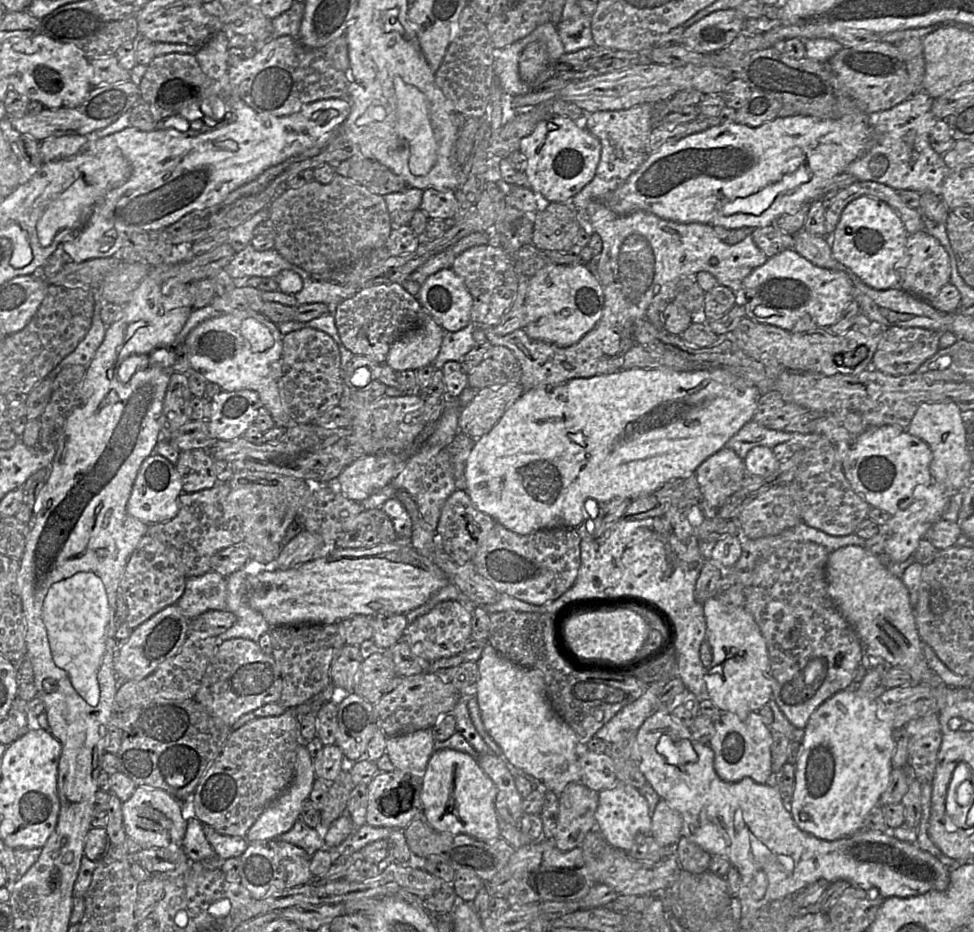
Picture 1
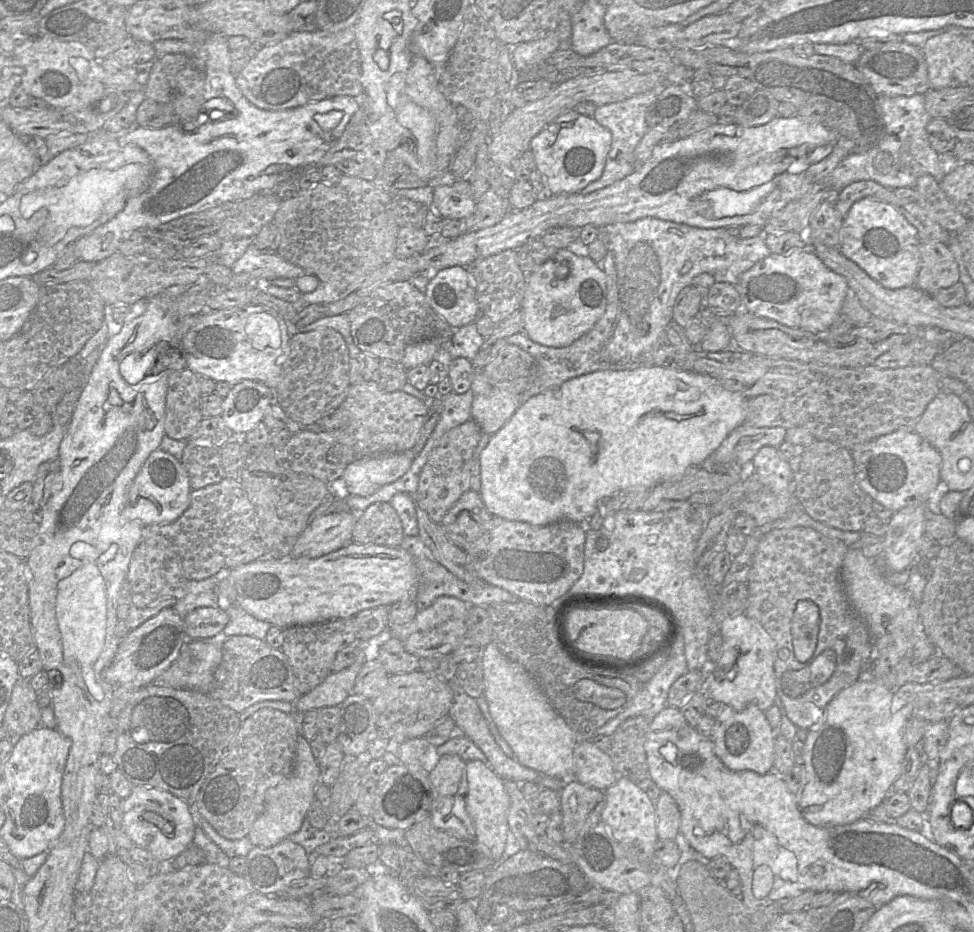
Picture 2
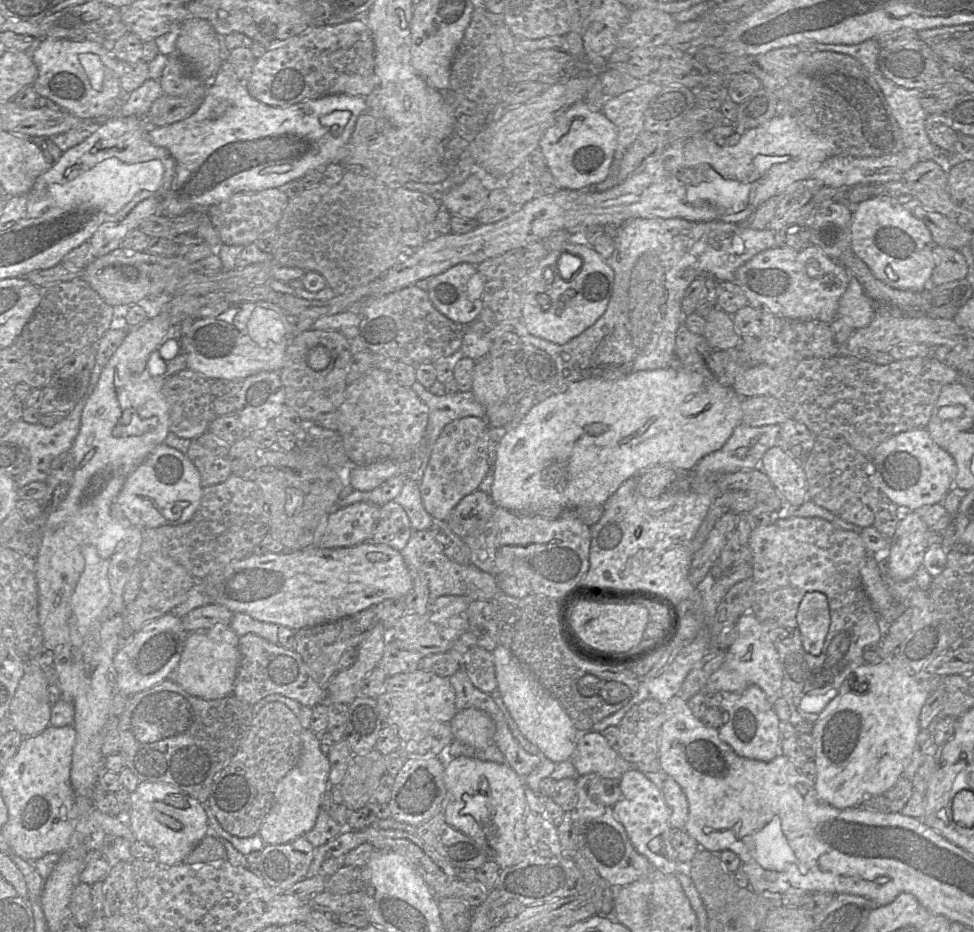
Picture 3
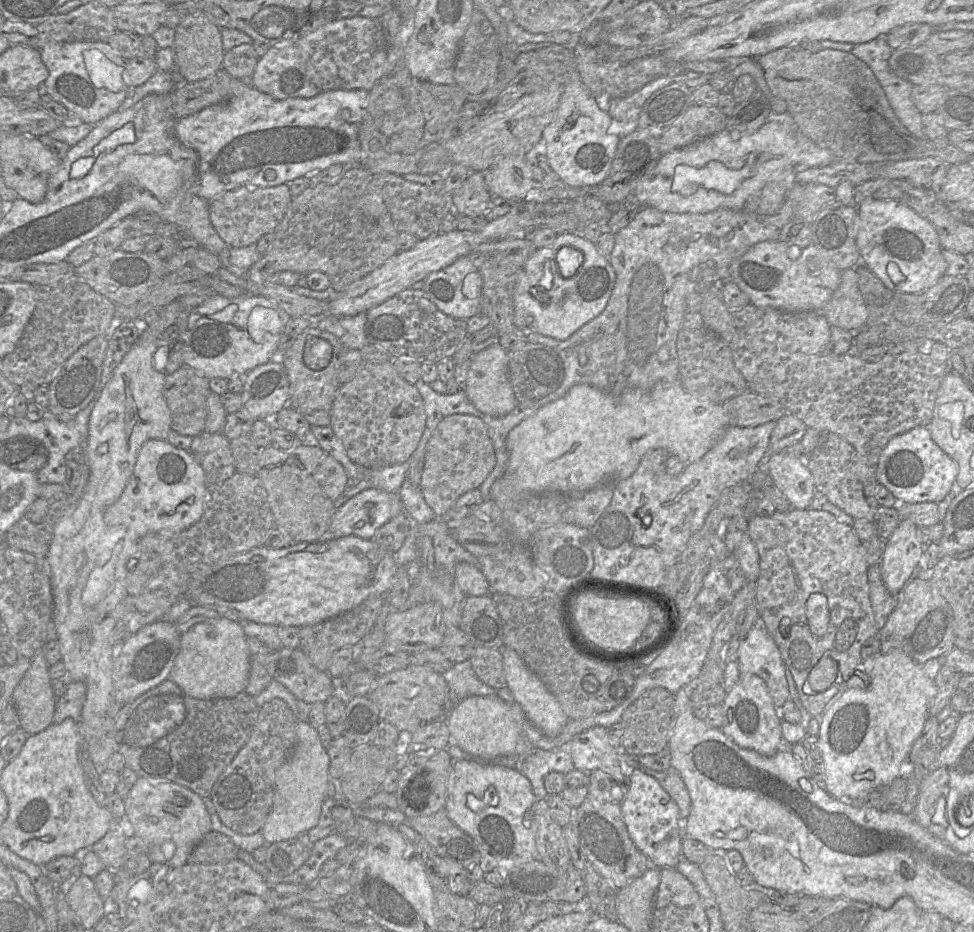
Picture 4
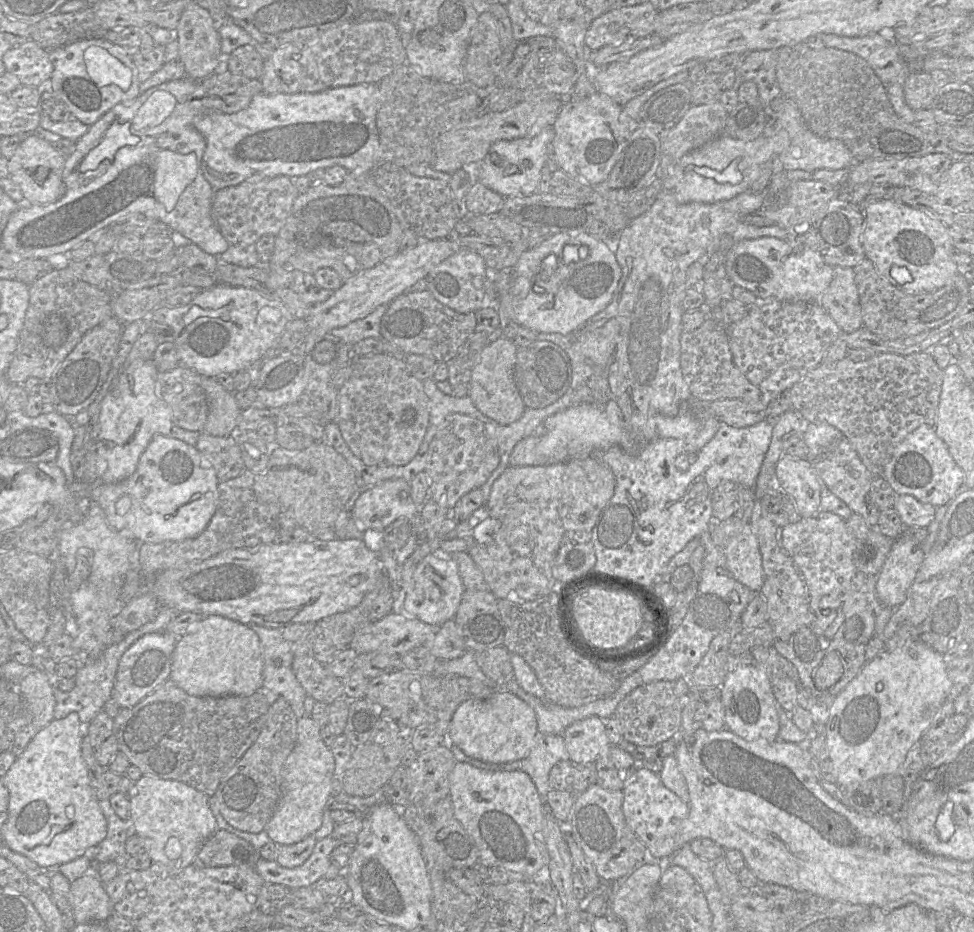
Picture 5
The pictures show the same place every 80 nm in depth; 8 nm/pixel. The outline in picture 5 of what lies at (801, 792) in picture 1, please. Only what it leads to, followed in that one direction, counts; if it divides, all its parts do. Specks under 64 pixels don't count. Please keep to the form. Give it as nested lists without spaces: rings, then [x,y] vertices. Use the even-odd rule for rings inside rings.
[[[919,640],[906,642],[893,651],[884,649],[867,661],[856,677],[830,702],[825,723],[825,741],[829,760],[841,789],[870,779],[900,773],[906,755],[921,739],[933,717],[948,699],[951,681],[947,657]]]

